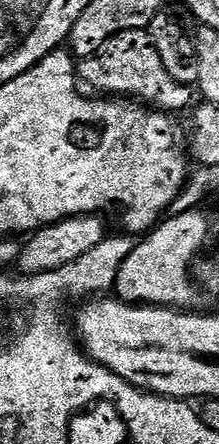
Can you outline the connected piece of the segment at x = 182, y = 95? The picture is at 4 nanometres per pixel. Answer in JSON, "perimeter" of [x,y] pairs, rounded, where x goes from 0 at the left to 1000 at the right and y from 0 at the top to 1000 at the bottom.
{"perimeter":[[[607,65],[539,74],[438,124],[361,135],[347,164],[466,214],[534,214],[557,223],[626,223],[758,250],[831,245],[868,227],[863,189],[813,189],[753,155],[731,115],[694,97],[694,83],[662,65]]]}

